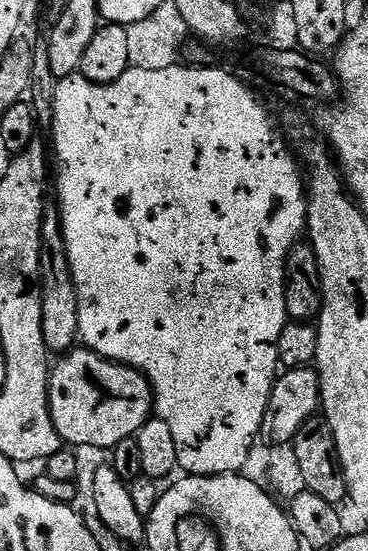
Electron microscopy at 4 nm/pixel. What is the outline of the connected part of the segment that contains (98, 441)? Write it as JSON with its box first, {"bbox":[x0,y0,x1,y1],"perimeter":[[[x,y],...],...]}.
{"bbox":[48,347,154,451],"perimeter":[[[73,347],[51,366],[48,402],[61,442],[111,451],[122,439],[136,437],[154,413],[152,384],[138,369],[107,361],[87,347]]]}

